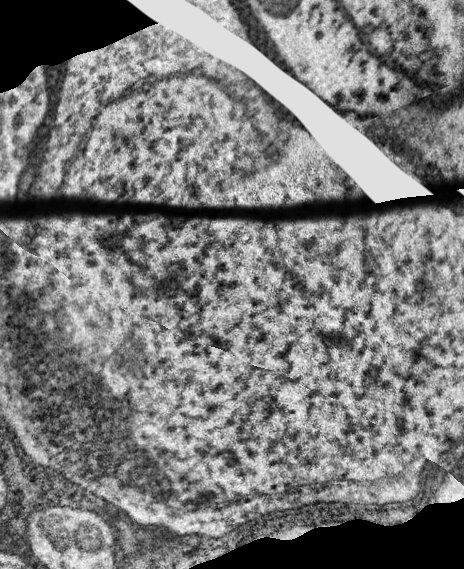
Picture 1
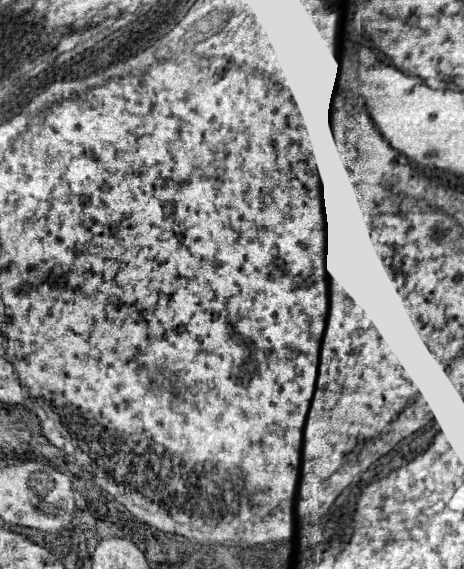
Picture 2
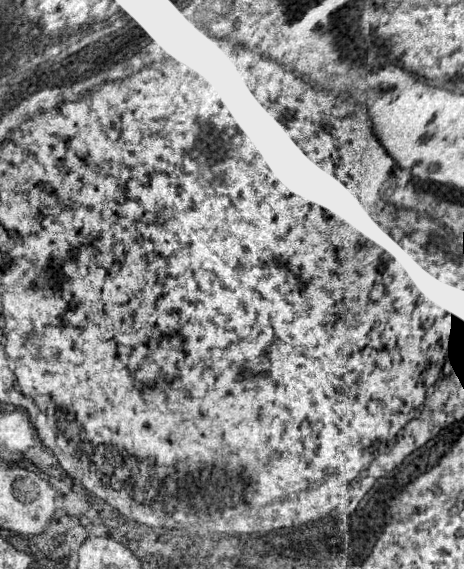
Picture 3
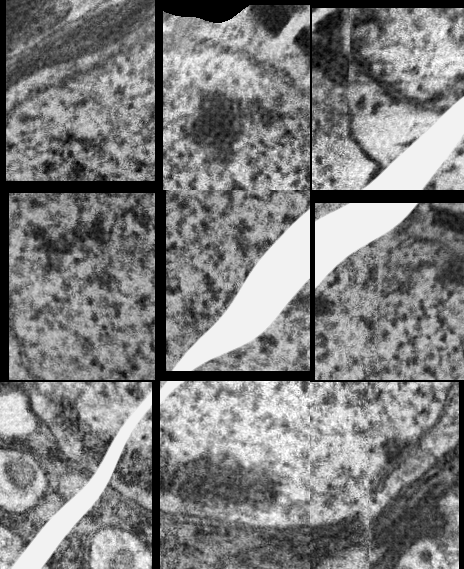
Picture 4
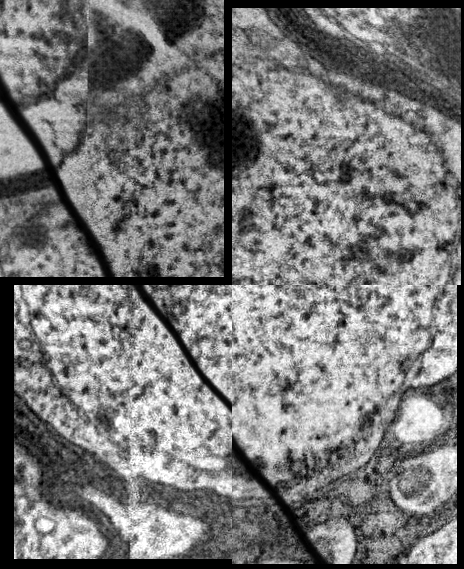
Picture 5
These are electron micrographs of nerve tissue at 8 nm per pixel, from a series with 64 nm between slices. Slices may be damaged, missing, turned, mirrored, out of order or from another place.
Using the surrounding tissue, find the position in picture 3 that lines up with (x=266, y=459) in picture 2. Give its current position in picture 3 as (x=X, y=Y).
(x=269, y=453)

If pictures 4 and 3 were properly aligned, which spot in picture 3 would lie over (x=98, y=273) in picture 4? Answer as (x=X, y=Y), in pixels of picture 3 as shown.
(x=92, y=292)

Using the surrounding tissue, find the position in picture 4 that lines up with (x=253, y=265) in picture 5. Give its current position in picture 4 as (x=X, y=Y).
(x=198, y=233)

